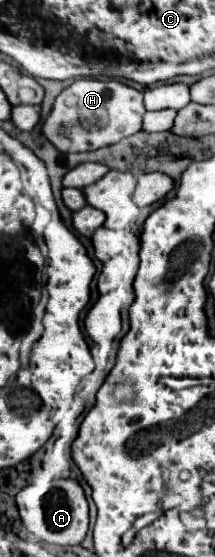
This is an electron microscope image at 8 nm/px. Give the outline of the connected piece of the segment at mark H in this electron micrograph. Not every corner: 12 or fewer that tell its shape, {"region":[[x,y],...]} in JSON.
{"region":[[80,78],[44,134],[60,152],[98,150],[142,130],[144,94]]}

